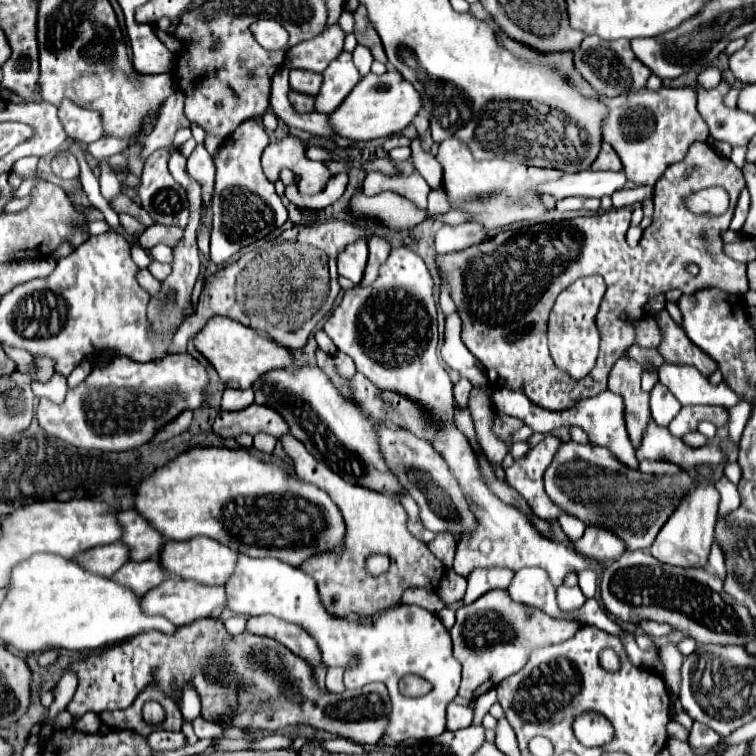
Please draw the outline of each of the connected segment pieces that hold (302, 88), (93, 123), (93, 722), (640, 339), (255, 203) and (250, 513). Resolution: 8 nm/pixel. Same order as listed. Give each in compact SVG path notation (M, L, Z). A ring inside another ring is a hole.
M291 69L289 73L289 85L291 89L305 93L305 95L317 95L319 93L319 85L321 81L321 73L311 73L311 71L299 71L299 69Z
M63 101L63 105L59 107L59 119L63 121L67 135L79 143L87 145L87 143L103 137L99 113L81 109L71 101Z
M85 713L83 717L79 717L75 723L73 723L75 729L81 729L81 731L87 731L87 733L97 733L99 727L101 727L101 719L97 713Z
M645 315L635 323L635 333L635 343L641 347L657 347L663 341L663 333L651 315Z
M257 119L243 121L223 143L221 153L215 159L217 175L215 175L215 193L213 193L213 231L211 231L211 261L221 265L231 259L243 245L249 245L257 239L267 237L273 229L281 227L287 221L287 209L279 195L275 193L273 183L265 177L261 169L261 153L269 143L269 135L265 133L263 125Z
M199 447L179 455L175 461L143 479L135 497L135 509L167 539L183 541L205 535L225 543L237 553L249 557L275 557L293 567L303 565L303 561L319 553L335 551L343 545L345 537L343 515L323 489L297 481L295 475L287 473L277 463L263 461L247 449Z

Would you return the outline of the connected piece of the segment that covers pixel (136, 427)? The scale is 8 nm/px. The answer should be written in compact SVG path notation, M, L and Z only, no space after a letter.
M173 353L159 361L137 363L129 357L113 357L107 365L95 367L75 389L69 389L61 405L41 401L39 425L69 445L101 451L125 451L149 443L171 419L183 411L203 409L207 403L209 375L189 353Z

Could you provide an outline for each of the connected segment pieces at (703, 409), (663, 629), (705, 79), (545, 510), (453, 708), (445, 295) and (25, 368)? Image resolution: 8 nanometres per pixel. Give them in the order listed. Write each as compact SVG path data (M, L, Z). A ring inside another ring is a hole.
M685 405L681 411L675 415L675 419L669 425L669 431L675 437L683 437L685 433L697 431L697 425L701 421L711 421L717 427L727 423L729 419L728 411L725 408L717 408L707 405Z
M641 621L639 623L641 629L649 635L649 637L663 637L663 635L669 635L673 633L673 629L669 625L663 625L663 623L655 623L655 621Z
M715 65L705 67L705 69L703 69L703 73L699 73L697 81L699 81L705 89L711 89L711 87L715 87L715 85L721 81L721 69L719 69L719 67L715 67Z
M539 449L539 455L527 455L515 459L513 467L507 469L509 485L517 489L517 493L527 501L531 511L547 521L557 521L565 511L559 509L543 489L543 467L551 463L551 459L543 457L545 453Z
M451 701L447 705L447 731L459 731L463 727L469 727L473 721L473 709L469 705Z
M447 285L441 287L441 299L439 299L439 305L441 305L441 309L443 309L445 315L451 313L451 311L455 309L455 303L453 303L453 299L451 299L451 291L447 289Z
M2 345L2 347L6 354L15 362L17 371L28 372L33 369L34 358L30 353L18 348L9 347L8 345Z

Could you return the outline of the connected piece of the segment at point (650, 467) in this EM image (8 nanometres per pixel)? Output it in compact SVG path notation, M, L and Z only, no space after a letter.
M641 461L639 463L639 471L643 473L655 473L659 477L663 475L675 475L679 473L679 465L673 465L673 463L661 463L661 461Z

